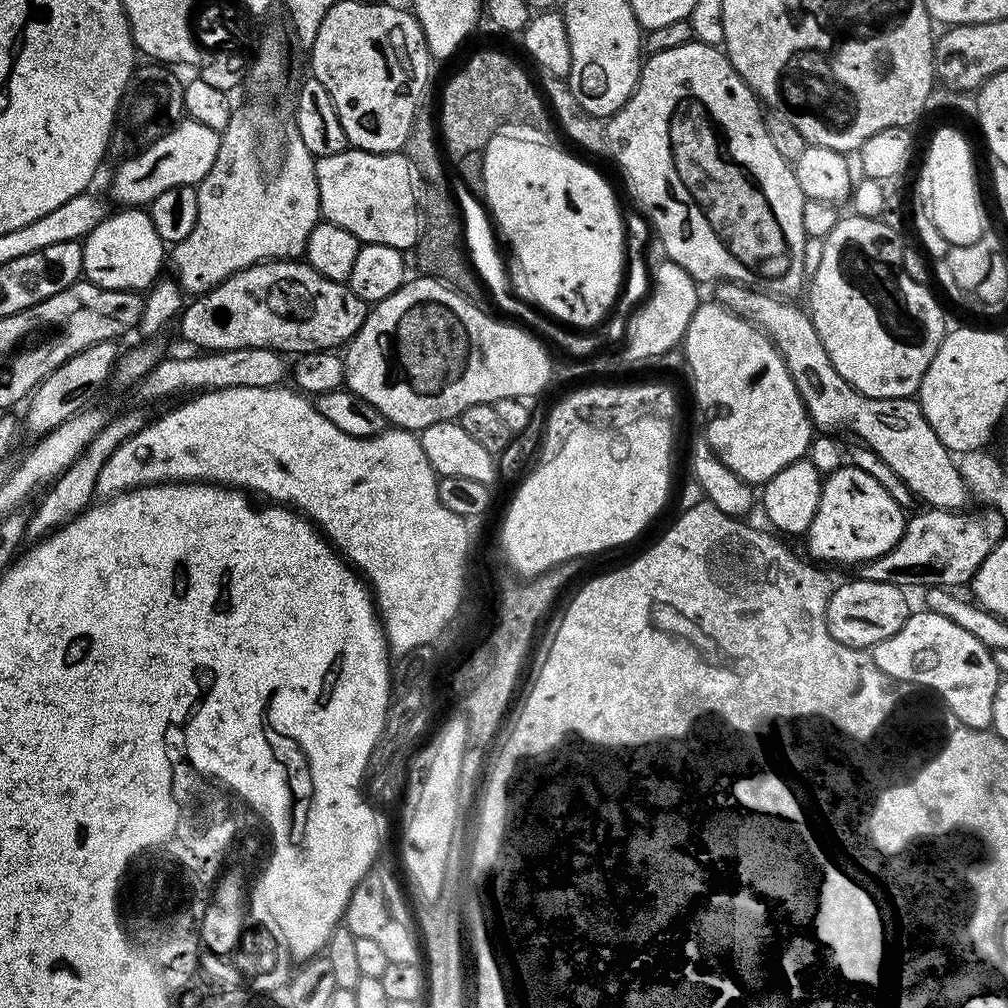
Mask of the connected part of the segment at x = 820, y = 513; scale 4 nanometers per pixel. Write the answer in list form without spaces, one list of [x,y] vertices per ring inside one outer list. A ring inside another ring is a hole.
[[[844,464],[823,481],[818,510],[806,533],[807,555],[816,562],[829,560],[832,564],[849,566],[864,564],[891,550],[902,538],[905,523],[905,509],[877,480],[856,466]]]

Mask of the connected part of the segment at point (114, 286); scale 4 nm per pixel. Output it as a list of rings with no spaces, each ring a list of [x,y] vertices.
[[[120,210],[117,216],[109,215],[83,237],[83,279],[106,290],[139,293],[156,284],[164,264],[164,239],[152,225],[151,215],[144,210]]]

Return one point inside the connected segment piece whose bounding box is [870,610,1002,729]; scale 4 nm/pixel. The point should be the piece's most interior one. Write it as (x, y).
(931, 650)

